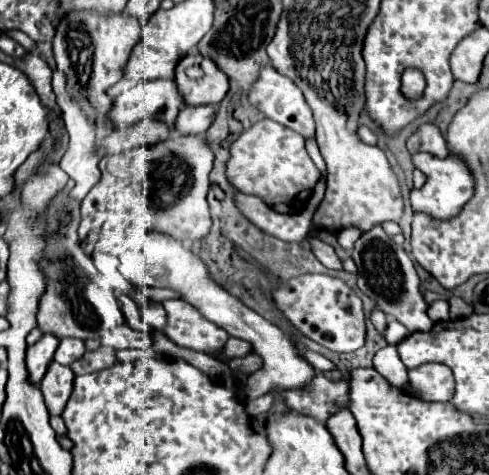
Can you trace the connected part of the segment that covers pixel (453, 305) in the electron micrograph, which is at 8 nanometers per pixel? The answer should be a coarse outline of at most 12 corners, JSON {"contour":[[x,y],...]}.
{"contour":[[459,297],[449,300],[451,320],[467,317],[473,307]]}

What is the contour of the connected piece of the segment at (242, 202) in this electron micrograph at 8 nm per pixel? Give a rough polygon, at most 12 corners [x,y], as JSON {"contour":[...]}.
{"contour":[[319,179],[305,208],[293,214],[271,210],[261,198],[235,194],[239,210],[263,232],[301,242],[321,203]]}

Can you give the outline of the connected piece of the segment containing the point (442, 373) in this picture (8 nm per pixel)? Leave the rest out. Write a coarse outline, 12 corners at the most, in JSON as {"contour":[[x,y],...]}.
{"contour":[[429,362],[409,370],[423,400],[447,402],[455,392],[451,368]]}

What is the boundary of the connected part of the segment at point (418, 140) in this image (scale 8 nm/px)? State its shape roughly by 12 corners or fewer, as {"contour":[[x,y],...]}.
{"contour":[[423,124],[407,140],[409,154],[429,152],[447,158],[439,128]]}

